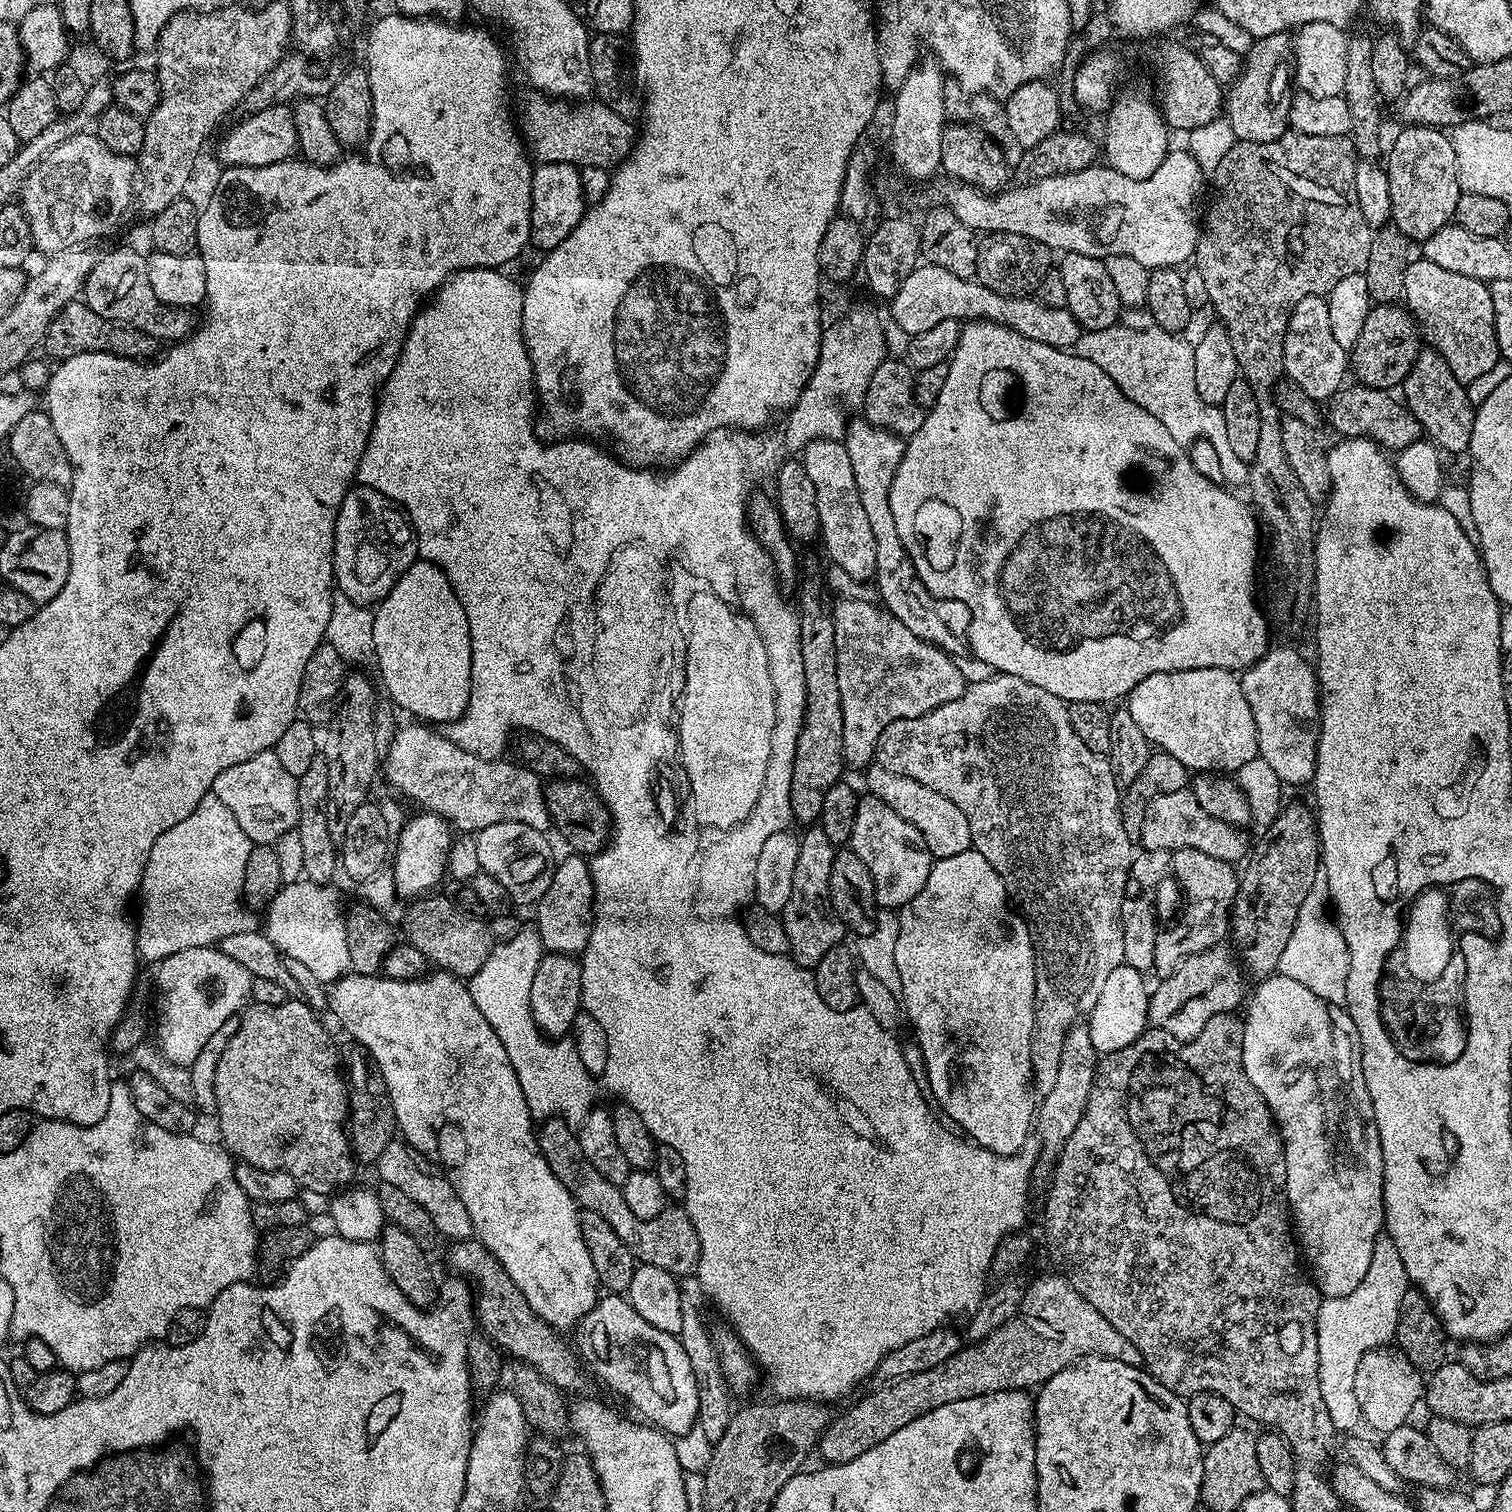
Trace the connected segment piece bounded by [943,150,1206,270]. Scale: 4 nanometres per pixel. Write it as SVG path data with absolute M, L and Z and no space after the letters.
M1187 150L1169 151L1168 157L1145 180L1126 178L1118 170L1107 166L1093 166L1078 174L1062 174L1054 178L1042 178L1033 184L1021 184L1001 190L995 194L971 188L968 184L953 183L953 188L945 194L943 203L973 233L1009 232L1034 238L1057 253L1073 252L1087 256L1125 256L1142 262L1149 270L1154 268L1179 269L1195 257L1196 243L1200 241L1202 227L1202 204L1206 172Z

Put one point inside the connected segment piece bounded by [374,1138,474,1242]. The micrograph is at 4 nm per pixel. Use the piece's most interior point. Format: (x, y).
(397, 1166)

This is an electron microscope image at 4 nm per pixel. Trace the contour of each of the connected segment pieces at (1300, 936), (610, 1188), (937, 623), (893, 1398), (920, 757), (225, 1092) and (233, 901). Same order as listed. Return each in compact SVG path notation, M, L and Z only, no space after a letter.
M1321 874L1316 877L1310 894L1306 894L1298 910L1298 922L1294 926L1294 934L1290 934L1290 942L1286 942L1286 950L1282 950L1278 972L1286 978L1294 978L1294 982L1310 986L1318 998L1327 1000L1333 1006L1340 1006L1346 998L1346 974L1349 970L1346 938L1342 938L1340 927L1330 911L1328 883Z
M549 1118L539 1125L538 1139L540 1141L540 1153L546 1158L554 1178L570 1190L570 1194L576 1200L577 1205L583 1211L602 1214L606 1222L610 1222L614 1234L622 1238L622 1242L630 1250L632 1257L640 1264L661 1267L672 1276L683 1278L691 1277L695 1273L700 1261L700 1243L698 1232L690 1222L690 1218L684 1212L683 1207L665 1206L662 1214L652 1216L649 1220L638 1218L626 1206L626 1198L621 1185L606 1182L590 1162L586 1162L586 1154L582 1154L580 1137L564 1118Z
M863 418L847 425L842 437L846 454L850 456L850 467L854 470L854 486L858 488L858 499L862 510L866 510L866 519L870 522L870 531L874 534L874 558L876 574L874 585L880 591L879 603L910 630L920 640L935 644L944 652L960 658L966 652L966 644L948 629L948 624L936 613L937 601L924 588L924 583L916 578L912 560L906 554L894 527L894 516L890 514L890 490L894 474L904 456L905 441L895 432L887 432L868 423Z
M1051 1275L1038 1277L1029 1288L1023 1289L1019 1313L1010 1317L1002 1326L998 1326L994 1334L961 1347L955 1356L946 1358L942 1366L934 1366L934 1370L881 1383L876 1386L880 1388L874 1389L869 1396L862 1397L857 1404L850 1405L837 1420L835 1417L820 1433L818 1452L820 1448L821 1461L829 1464L850 1462L858 1458L858 1454L866 1454L866 1450L882 1442L882 1438L890 1438L894 1430L914 1422L914 1418L938 1406L946 1406L946 1402L962 1402L966 1398L978 1398L982 1394L994 1394L1002 1390L1035 1389L1054 1374L1058 1374L1058 1370L1084 1359L1085 1356L1105 1356L1127 1364L1143 1365L1142 1354L1138 1354L1138 1346L1134 1346L1130 1338L1114 1330L1114 1326L1110 1326L1110 1322L1106 1322L1106 1318L1102 1318L1102 1314L1098 1314L1098 1310L1094 1310L1094 1306L1090 1306L1090 1302L1086 1302L1082 1294L1078 1294L1078 1290L1071 1288L1063 1276Z
M992 674L989 680L980 680L977 684L969 683L963 694L954 702L946 702L946 706L938 706L934 710L930 710L930 714L922 714L918 718L906 718L898 722L890 722L890 726L886 726L886 730L882 730L882 734L876 743L874 760L877 765L886 770L890 770L899 776L906 778L914 778L914 782L922 782L922 786L930 786L930 790L938 790L938 794L943 794L946 798L950 798L950 802L954 802L954 806L958 806L958 810L962 810L962 814L966 814L966 822L970 822L970 838L972 839L972 847L976 849L978 854L982 854L982 858L986 858L986 862L990 862L990 866L994 866L994 870L998 870L998 878L1002 878L1004 889L1008 895L1009 901L1015 909L1024 918L1024 923L1028 925L1028 932L1032 935L1032 949L1034 950L1034 974L1036 975L1036 1021L1034 1022L1034 1030L1032 1031L1032 1045L1030 1046L1030 1066L1032 1067L1032 1087L1041 1097L1050 1094L1050 1090L1054 1090L1054 1082L1058 1079L1059 1059L1062 1058L1062 1042L1066 1042L1066 1034L1077 1023L1079 1018L1087 1017L1092 1011L1094 1002L1098 1002L1098 994L1102 994L1102 982L1106 982L1106 974L1111 974L1113 970L1118 970L1118 966L1124 963L1124 951L1122 950L1122 918L1120 917L1120 907L1122 906L1122 898L1126 890L1126 882L1130 874L1130 866L1132 865L1132 857L1134 855L1133 837L1126 834L1126 826L1122 826L1122 818L1120 817L1120 798L1122 795L1121 785L1116 783L1114 774L1112 773L1112 763L1108 760L1107 755L1090 750L1090 746L1086 746L1086 742L1082 742L1082 738L1078 738L1078 734L1074 734L1074 726L1070 726L1070 718L1068 717L1068 704L1063 700L1059 700L1054 694L1049 694L1047 690L1042 690L1039 686L1030 686L1030 682L1022 682L1022 678L1017 676L1006 676L1003 674Z
M286 998L278 1006L266 1006L265 1004L252 1002L243 1009L230 1042L226 1042L226 1050L222 1050L222 1058L218 1058L218 1070L214 1070L215 1119L220 1120L221 1138L219 1137L219 1139L222 1141L223 1147L239 1163L258 1166L267 1172L282 1170L293 1176L301 1189L336 1194L345 1186L353 1183L352 1175L355 1174L356 1168L358 1169L358 1164L354 1159L350 1132L346 1127L350 1120L350 1107L348 1108L348 1096L344 1093L344 1080L340 1077L340 1060L336 1057L336 1044L332 1041L331 1034L324 1029L323 1022L316 1016L319 1015L300 998Z
M211 794L204 796L189 816L178 822L178 826L170 826L170 830L166 830L166 834L162 834L158 842L154 842L140 879L137 953L143 959L145 956L151 962L159 962L170 958L170 954L178 954L178 950L211 948L219 945L222 938L230 938L230 934L257 931L257 913L245 906L242 890L246 858L250 858L252 847L252 840L246 838L246 830L238 826L234 814L230 814L229 808Z

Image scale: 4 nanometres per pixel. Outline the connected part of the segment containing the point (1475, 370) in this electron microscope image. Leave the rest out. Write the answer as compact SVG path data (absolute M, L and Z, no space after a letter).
M1423 258L1413 259L1406 270L1403 303L1419 324L1423 343L1446 358L1454 378L1465 386L1488 373L1502 358L1494 322L1494 298L1485 281L1453 274Z

